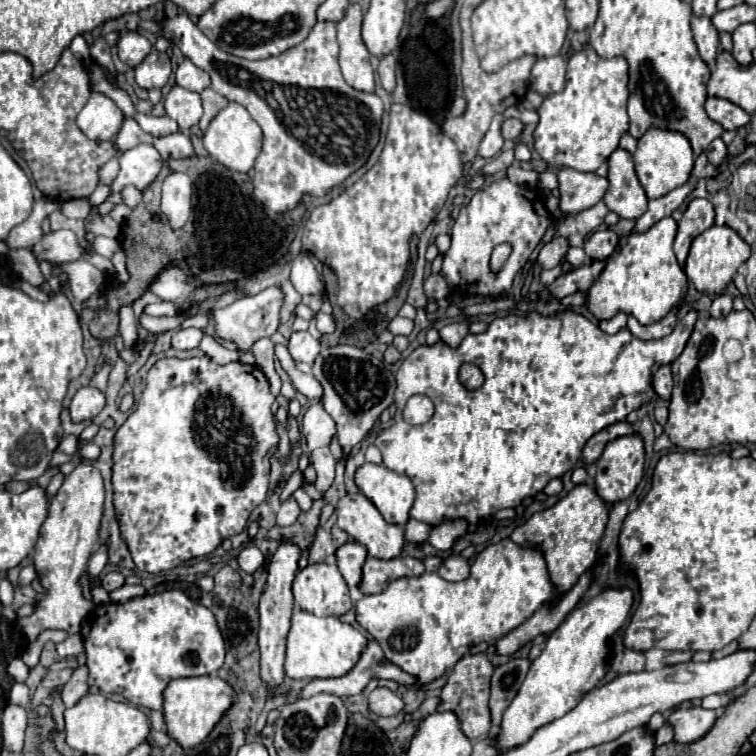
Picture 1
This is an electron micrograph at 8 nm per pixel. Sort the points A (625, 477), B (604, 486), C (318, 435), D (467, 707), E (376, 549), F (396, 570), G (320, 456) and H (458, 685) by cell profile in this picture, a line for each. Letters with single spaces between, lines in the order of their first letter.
A B
C
D H
E
F
G

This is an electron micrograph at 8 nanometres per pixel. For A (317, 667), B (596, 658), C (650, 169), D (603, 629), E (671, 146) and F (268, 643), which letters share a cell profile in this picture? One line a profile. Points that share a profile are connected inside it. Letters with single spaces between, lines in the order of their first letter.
A
B D
C E
F

